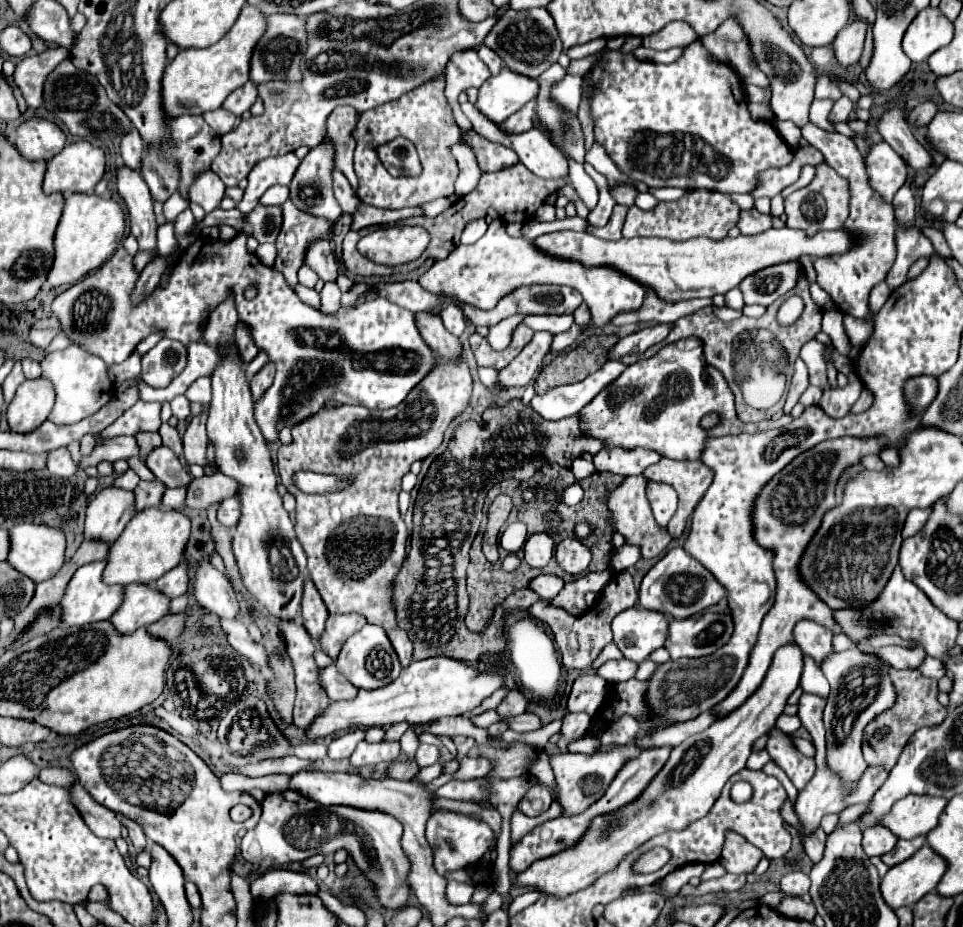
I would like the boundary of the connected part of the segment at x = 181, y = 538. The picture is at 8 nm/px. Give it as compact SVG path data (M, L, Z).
M150 507L138 511L136 517L126 525L122 535L110 547L110 559L104 569L106 583L152 583L184 559L184 551L190 539L190 519L182 511Z

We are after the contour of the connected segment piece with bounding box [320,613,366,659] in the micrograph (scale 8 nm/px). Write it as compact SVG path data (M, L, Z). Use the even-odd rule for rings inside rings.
M350 613L350 615L330 615L326 621L326 629L320 637L320 645L322 649L336 659L346 637L350 637L354 631L362 629L362 625L366 625L366 619L358 613Z

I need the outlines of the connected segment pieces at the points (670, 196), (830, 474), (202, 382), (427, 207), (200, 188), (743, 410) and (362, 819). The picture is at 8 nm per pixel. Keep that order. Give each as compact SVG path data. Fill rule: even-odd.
M664 187L664 189L650 189L650 193L660 199L660 201L678 201L682 197L688 195L688 191L682 189L672 189L672 187Z
M908 435L900 437L894 443L886 437L842 437L842 439L830 439L830 441L818 443L816 447L798 455L758 495L756 509L754 509L754 527L756 527L754 537L762 547L772 549L776 553L774 571L776 571L778 589L776 589L774 605L762 621L762 629L760 629L756 647L750 653L748 667L746 667L738 687L722 703L718 703L714 707L716 713L722 713L722 717L724 717L724 713L728 715L760 687L776 649L782 645L794 643L792 629L798 621L812 619L830 631L840 631L838 625L834 625L832 609L818 595L814 595L814 591L806 585L806 581L802 581L802 577L798 577L798 561L802 561L802 553L806 551L806 545L810 545L810 537L814 537L814 533L818 531L818 525L822 525L824 513L834 509L836 483L838 483L840 475L844 473L844 469L860 463L860 459L866 455L880 455L890 445L900 449L900 445L906 443L906 437Z
M200 377L186 389L186 399L188 401L198 401L198 403L208 403L210 401L210 377Z
M436 199L436 201L430 201L430 203L420 205L420 211L422 211L424 217L436 217L436 215L440 215L448 205L450 205L448 199Z
M202 173L190 187L190 201L198 203L206 213L212 213L224 199L224 185L216 173Z
M802 277L798 281L798 285L782 295L778 301L774 301L766 313L760 319L752 319L742 315L740 319L734 319L730 323L724 323L720 319L714 317L710 307L704 307L688 317L682 317L674 323L672 333L662 341L652 345L648 351L642 354L628 354L622 358L626 365L632 365L636 361L649 359L652 355L658 353L658 349L666 343L674 343L678 339L684 339L688 335L696 335L704 341L704 357L710 365L714 365L718 371L722 371L722 375L726 377L734 397L736 397L736 411L738 417L742 421L762 421L762 419L770 419L774 414L783 410L785 399L782 400L784 391L790 385L790 377L792 377L792 365L798 359L798 353L802 349L802 345L806 341L810 341L818 331L820 331L820 321L822 321L822 309L812 303L810 299L809 282ZM798 295L804 301L804 311L798 317L796 323L784 327L776 321L776 313L780 309L780 305L792 297ZM740 361L740 367L738 367Z
M288 789L282 793L270 793L264 797L262 817L258 825L242 837L240 851L248 863L258 865L262 869L270 869L270 867L284 865L288 861L304 861L316 853L324 853L324 855L336 853L340 847L344 847L354 857L356 865L366 873L366 877L376 883L382 905L390 909L398 909L398 907L404 907L408 899L406 873L410 869L410 863L400 847L400 835L402 835L402 823L390 813L378 813L378 811L354 809L354 807L322 807L316 801Z

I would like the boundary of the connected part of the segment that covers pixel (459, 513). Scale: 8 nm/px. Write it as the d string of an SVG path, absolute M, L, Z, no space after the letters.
M512 399L504 407L488 407L480 419L460 423L448 449L432 461L414 503L414 529L410 537L410 553L394 581L394 609L398 625L414 643L414 659L428 659L444 655L474 663L482 653L498 653L504 649L502 615L506 609L528 609L538 595L534 591L514 591L506 597L502 607L496 607L486 629L474 633L466 629L464 617L468 613L466 565L470 543L474 541L482 523L482 505L488 489L502 479L528 479L528 473L540 471L542 465L570 467L572 459L582 453L598 453L606 441L582 437L578 415L562 421L546 421L534 409Z

